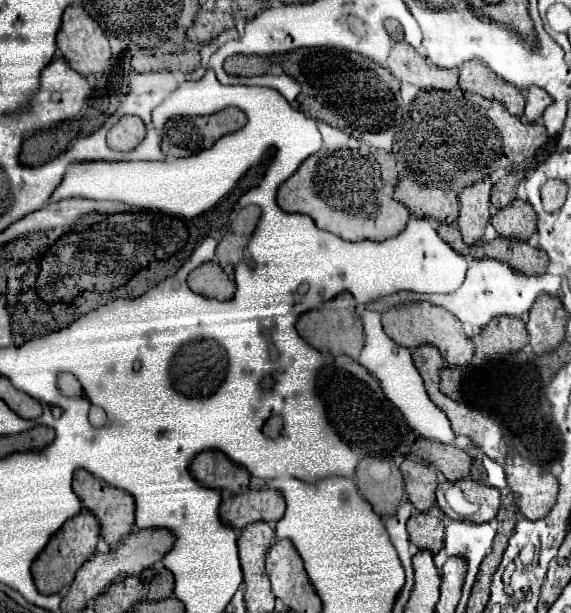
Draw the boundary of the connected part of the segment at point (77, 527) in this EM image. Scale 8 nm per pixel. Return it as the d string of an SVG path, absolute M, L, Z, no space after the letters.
M83 509L79 515L71 517L55 535L51 535L49 543L45 545L45 549L37 555L37 559L33 561L31 565L31 573L33 573L33 581L35 581L35 587L45 593L45 595L51 595L51 593L61 593L65 591L71 581L75 579L75 573L77 569L93 557L95 553L95 545L99 541L99 521L95 519L95 515L91 515L91 511Z

